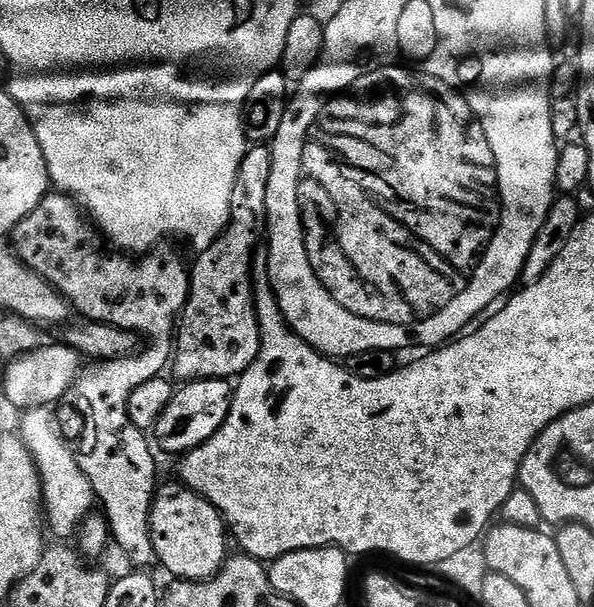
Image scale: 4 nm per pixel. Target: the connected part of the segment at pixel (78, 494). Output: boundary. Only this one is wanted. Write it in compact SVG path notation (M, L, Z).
M36 408L26 411L22 415L23 423L17 427L27 451L31 453L31 460L39 470L39 484L43 488L43 504L45 507L45 522L56 534L56 539L63 540L66 534L74 535L89 516L87 498L89 487L87 479L79 473L77 460L71 455L71 449L64 442L59 432L56 419L52 411L47 408Z

